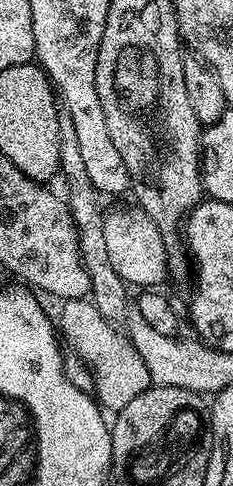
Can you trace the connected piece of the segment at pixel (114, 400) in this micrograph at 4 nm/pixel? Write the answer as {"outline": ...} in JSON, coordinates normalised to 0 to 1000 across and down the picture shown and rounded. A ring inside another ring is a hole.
{"outline":[[[378,613],[361,615],[283,615],[258,626],[262,665],[253,656],[253,681],[266,691],[296,695],[309,728],[335,739],[361,743],[365,753],[382,757],[386,772],[399,774],[395,811],[408,815],[421,831],[455,848],[498,850],[528,842],[571,819],[597,817],[648,792],[648,767],[631,767],[631,751],[614,751],[614,735],[597,735],[579,710],[554,700],[532,679],[506,677],[459,652],[425,644],[425,636]]]}

